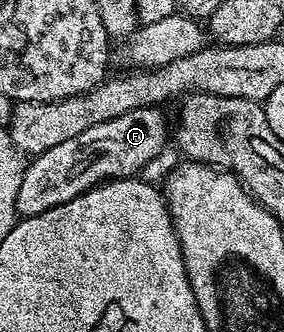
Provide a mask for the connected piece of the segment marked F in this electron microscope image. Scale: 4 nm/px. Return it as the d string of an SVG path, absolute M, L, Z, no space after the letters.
M161 107L137 108L128 110L128 114L120 114L120 118L108 118L108 122L96 122L96 126L88 126L76 138L68 138L68 142L60 142L60 146L52 146L52 150L44 150L27 163L24 178L20 182L20 190L16 194L16 210L19 217L44 214L44 210L52 210L56 206L64 206L64 202L72 202L80 194L108 180L124 180L134 178L145 164L150 164L166 148L166 139L171 139L172 128L166 125L166 116Z

